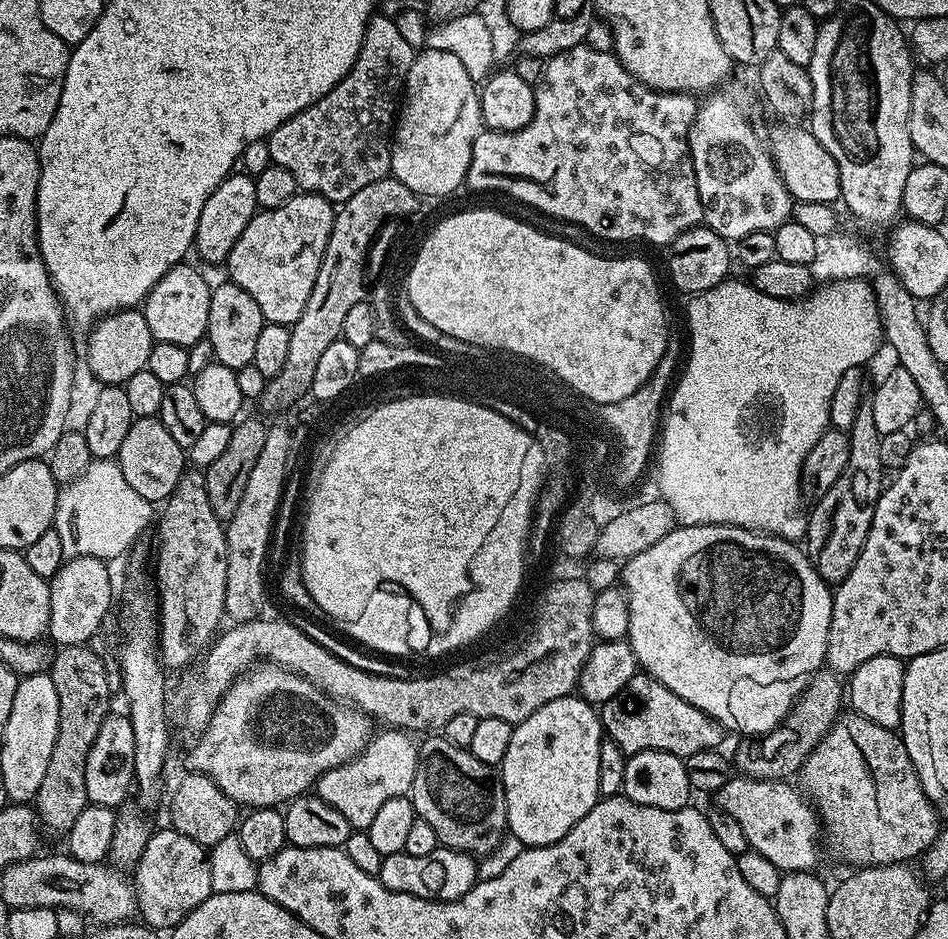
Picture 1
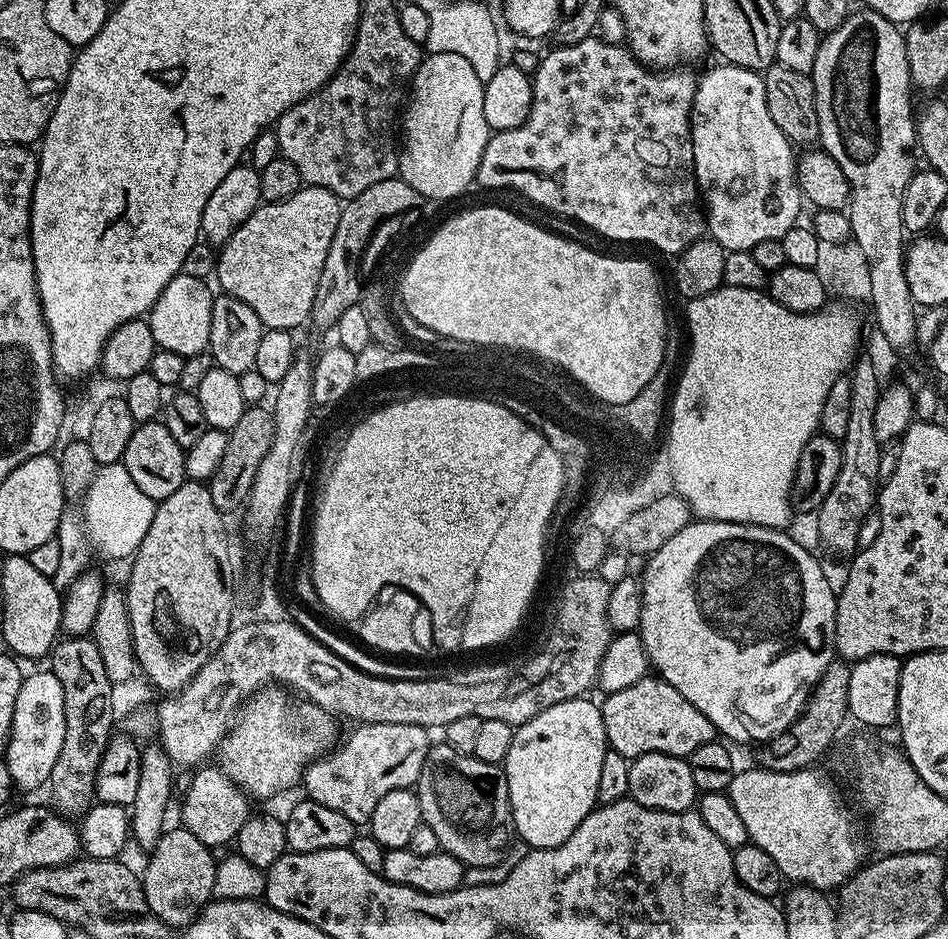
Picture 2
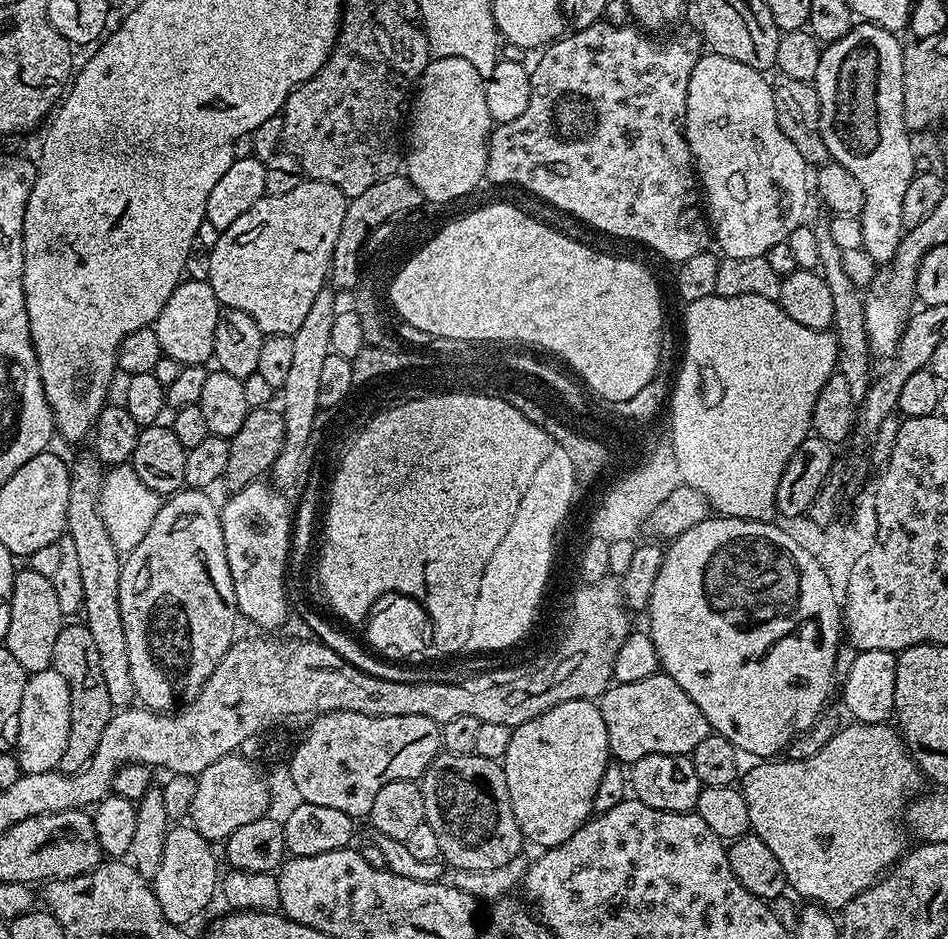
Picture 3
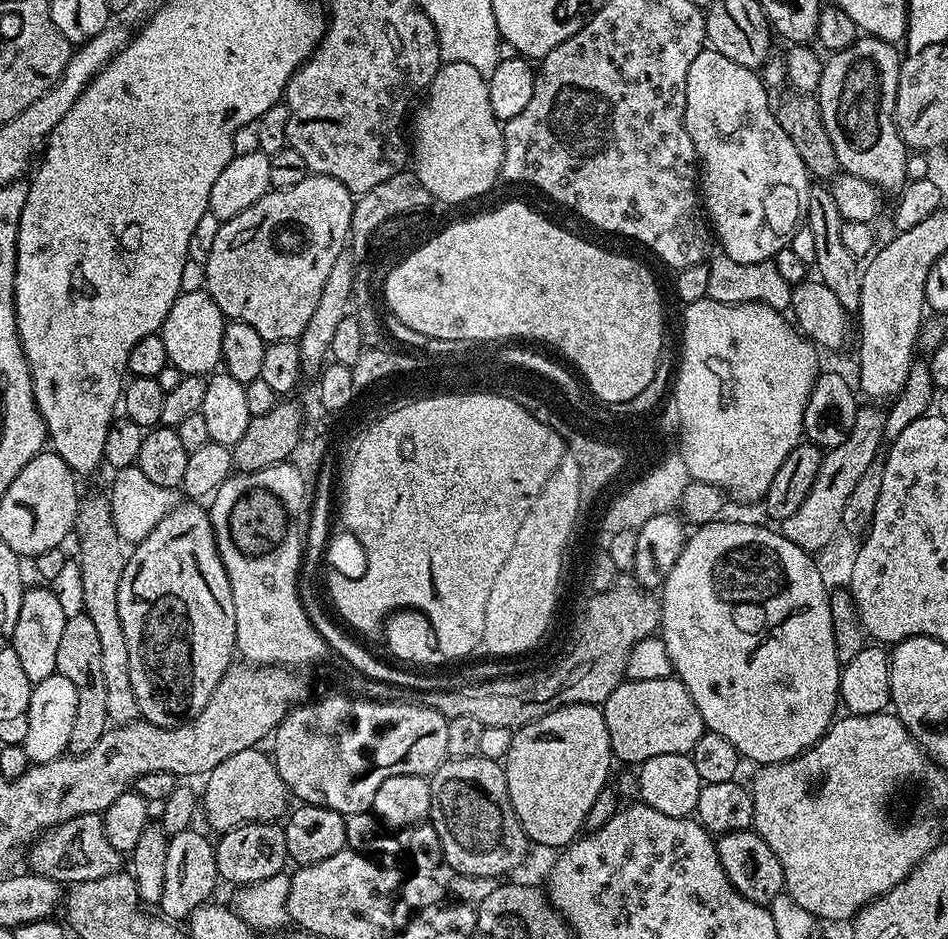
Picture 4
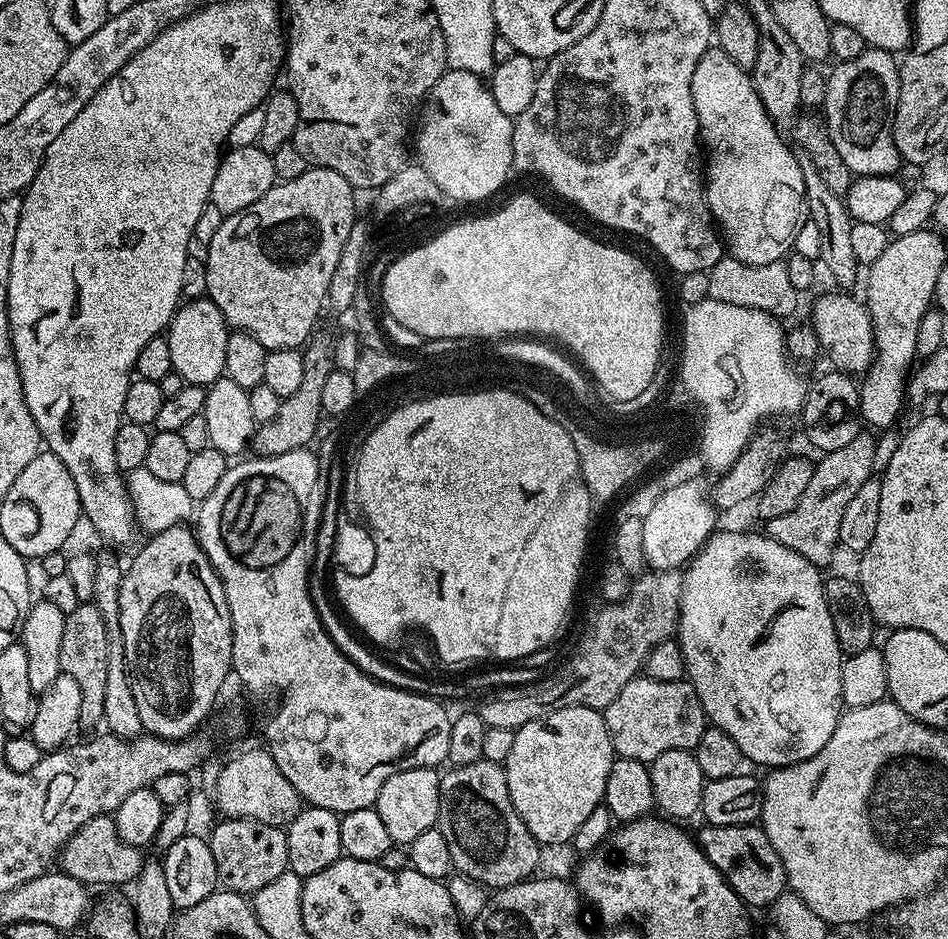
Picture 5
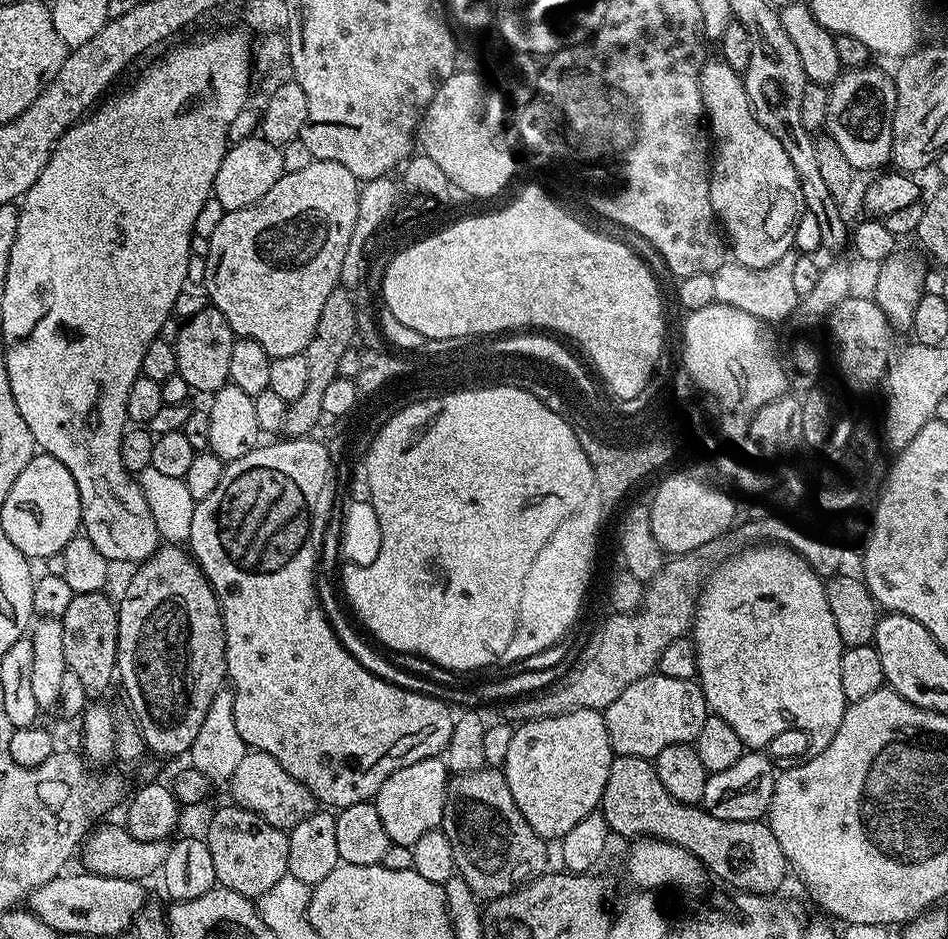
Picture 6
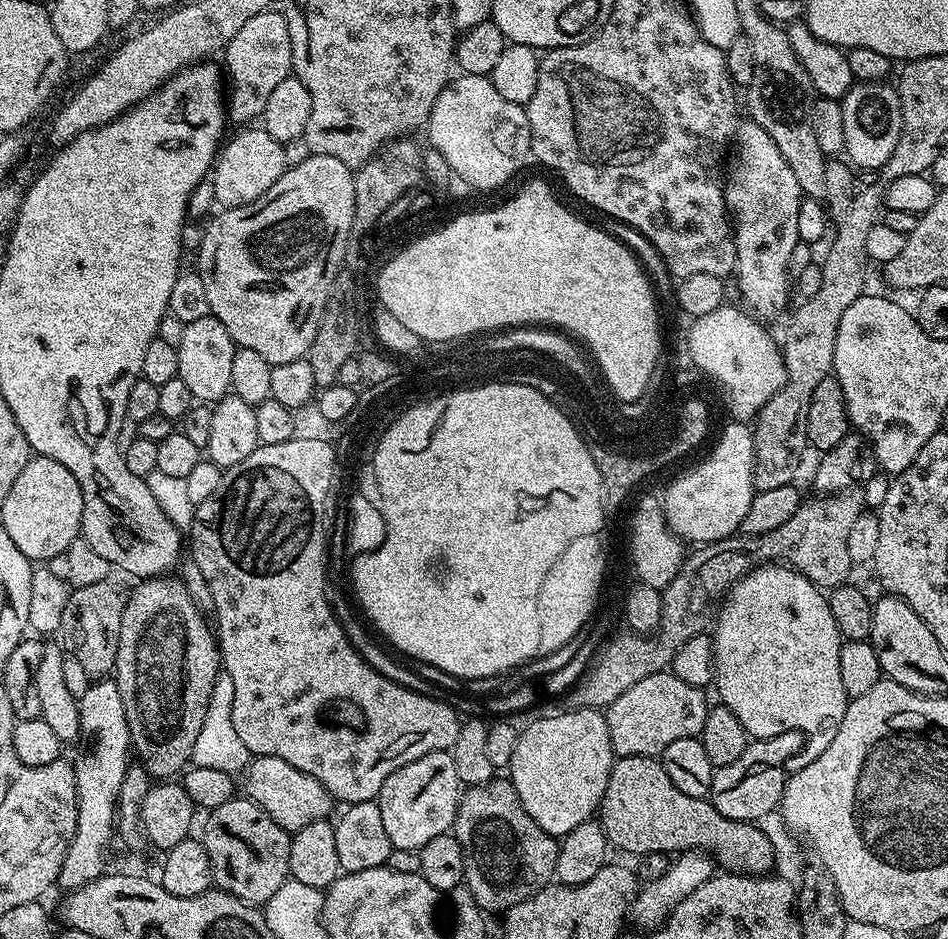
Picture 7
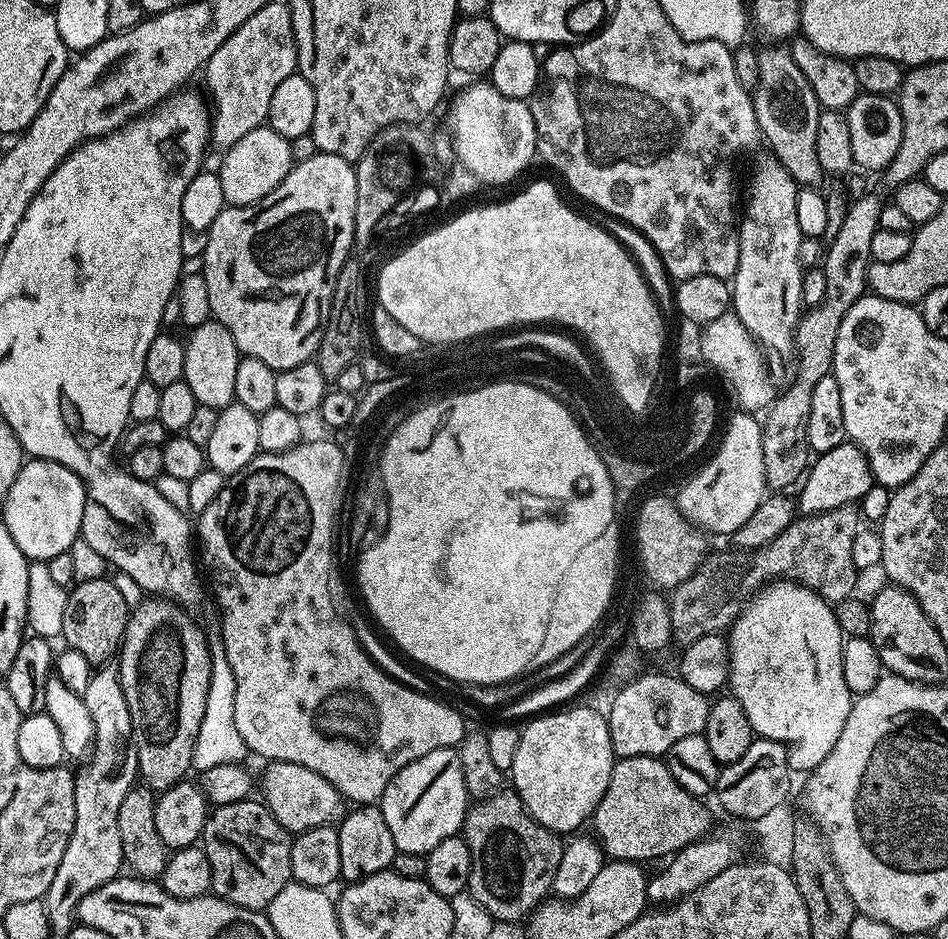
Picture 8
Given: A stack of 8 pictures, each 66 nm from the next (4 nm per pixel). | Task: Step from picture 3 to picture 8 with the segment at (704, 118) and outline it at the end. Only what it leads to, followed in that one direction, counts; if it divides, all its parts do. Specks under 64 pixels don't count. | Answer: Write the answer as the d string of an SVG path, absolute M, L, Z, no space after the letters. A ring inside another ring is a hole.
M769 162L769 164L757 174L756 181L752 184L752 193L748 196L748 209L746 209L745 212L743 209L742 219L738 224L740 230L740 257L738 258L736 272L730 281L730 291L732 294L731 311L736 313L737 318L742 322L742 326L746 326L746 330L750 330L750 334L756 339L756 343L760 345L761 349L768 354L773 352L780 360L786 359L788 355L791 357L796 351L796 327L798 327L802 317L802 305L804 303L804 299L802 298L802 278L804 277L806 268L805 265L800 265L800 243L802 243L802 237L798 230L798 214L794 207L797 191L798 185L796 181L792 179L791 174L780 164Z

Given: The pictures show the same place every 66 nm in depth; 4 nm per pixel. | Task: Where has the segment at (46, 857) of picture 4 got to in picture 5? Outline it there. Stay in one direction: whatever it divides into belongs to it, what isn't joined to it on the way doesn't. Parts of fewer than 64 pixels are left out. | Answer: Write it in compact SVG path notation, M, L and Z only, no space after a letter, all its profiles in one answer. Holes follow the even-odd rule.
M111 815L96 816L86 822L72 835L61 849L61 869L68 876L78 878L89 886L116 886L118 884L133 883L141 870L144 854L141 849L122 842L118 837L116 821Z

